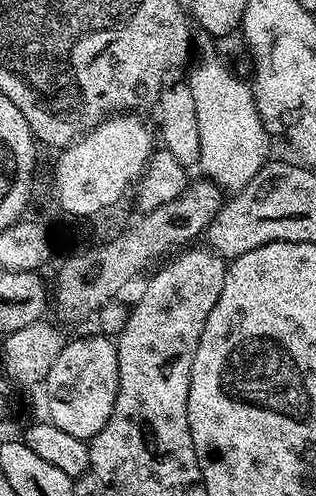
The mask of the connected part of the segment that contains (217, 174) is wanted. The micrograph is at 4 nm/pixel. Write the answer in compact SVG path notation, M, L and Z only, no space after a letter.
M204 56L200 69L187 77L194 94L200 141L199 167L209 179L228 192L240 191L264 163L267 163L270 133L264 129L256 109L256 98L247 83L235 80L216 56Z

